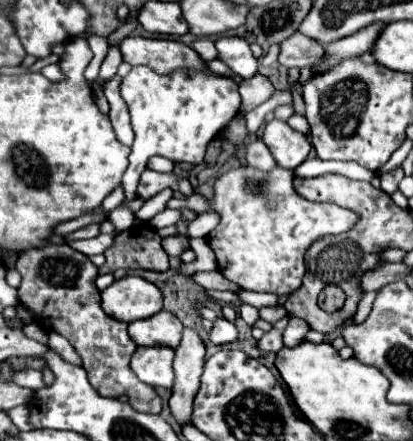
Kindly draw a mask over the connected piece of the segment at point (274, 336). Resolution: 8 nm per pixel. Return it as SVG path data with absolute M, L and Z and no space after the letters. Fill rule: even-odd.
M289 317L279 319L279 321L273 325L273 329L271 329L269 333L265 333L265 337L259 341L259 347L261 347L263 351L273 351L273 353L277 353L277 351L283 347L283 331L285 331L285 327L287 327L287 321L289 321Z

